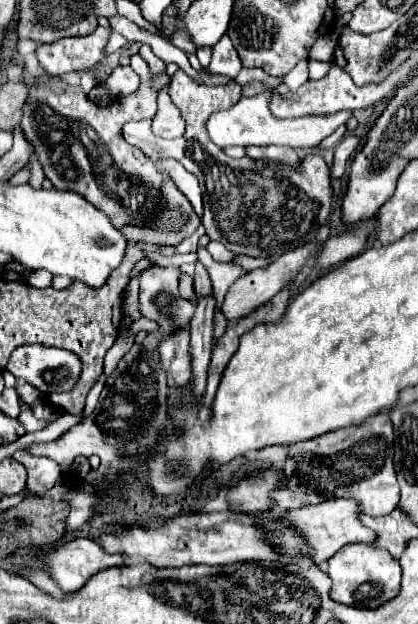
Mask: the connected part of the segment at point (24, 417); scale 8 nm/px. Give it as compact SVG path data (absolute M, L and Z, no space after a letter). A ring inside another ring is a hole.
M19 401L19 405L21 405L21 413L19 413L19 421L21 421L21 425L25 427L25 431L37 431L39 427L45 427L39 419L35 419L33 417L33 413L31 413L31 409L29 409L29 405L25 405L25 401Z

